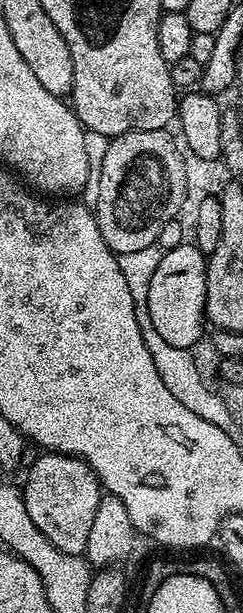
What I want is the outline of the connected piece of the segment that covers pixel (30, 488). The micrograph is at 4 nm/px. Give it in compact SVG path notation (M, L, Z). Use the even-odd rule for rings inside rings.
M41 452L38 455L30 464L29 475L23 485L27 512L31 512L35 528L39 528L39 532L43 532L43 536L47 536L47 540L59 548L59 552L84 555L103 487L97 481L95 471L81 458L52 452Z

